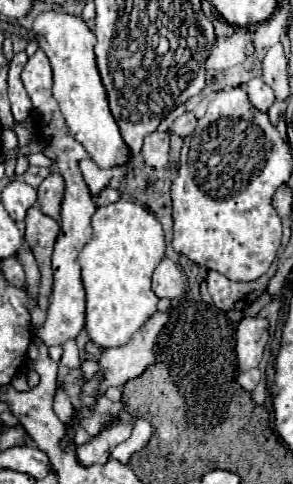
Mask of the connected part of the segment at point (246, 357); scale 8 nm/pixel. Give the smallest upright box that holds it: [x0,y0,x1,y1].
[237,317,269,371]

